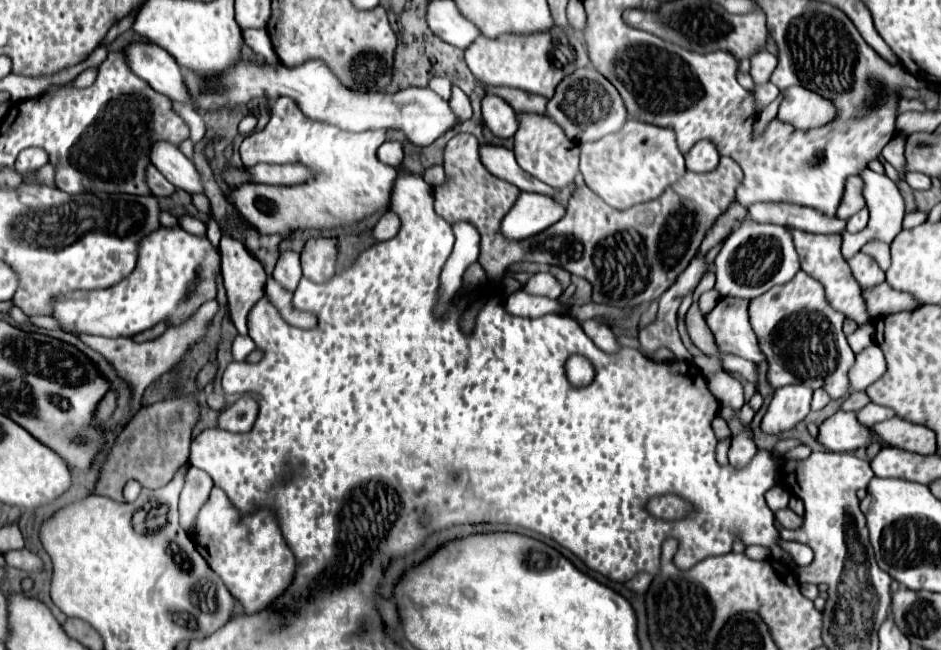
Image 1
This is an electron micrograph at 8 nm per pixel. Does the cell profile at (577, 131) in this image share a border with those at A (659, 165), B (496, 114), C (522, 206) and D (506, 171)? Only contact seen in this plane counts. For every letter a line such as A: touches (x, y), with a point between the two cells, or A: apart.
A: touches (605, 135)
B: apart
C: apart
D: apart

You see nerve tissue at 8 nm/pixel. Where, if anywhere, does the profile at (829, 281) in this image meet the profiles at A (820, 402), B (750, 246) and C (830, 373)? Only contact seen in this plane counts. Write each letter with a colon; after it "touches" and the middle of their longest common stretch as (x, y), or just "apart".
A: apart
B: touches (795, 248)
C: touches (824, 292)

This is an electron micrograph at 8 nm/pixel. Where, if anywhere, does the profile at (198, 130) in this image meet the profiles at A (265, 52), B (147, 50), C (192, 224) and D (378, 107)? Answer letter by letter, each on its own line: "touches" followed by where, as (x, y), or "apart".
A: apart
B: touches (182, 103)
C: apart
D: touches (197, 110)

